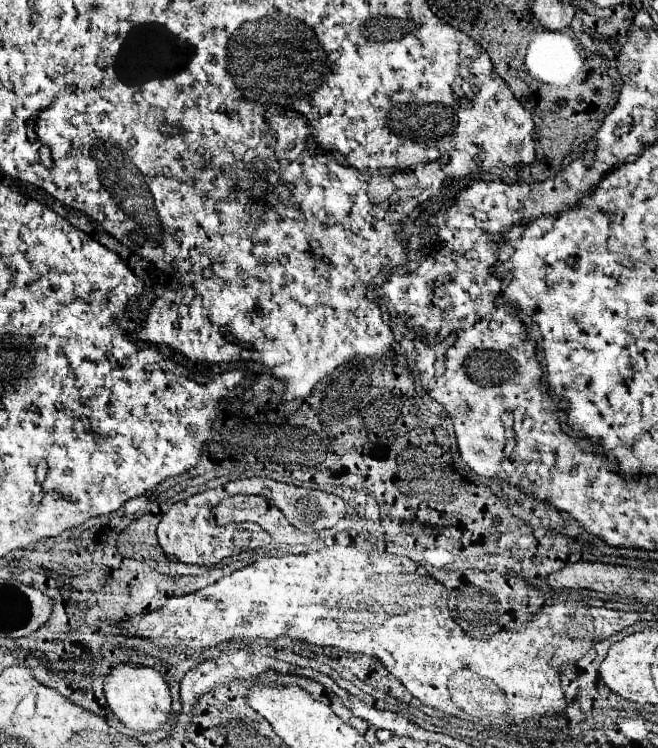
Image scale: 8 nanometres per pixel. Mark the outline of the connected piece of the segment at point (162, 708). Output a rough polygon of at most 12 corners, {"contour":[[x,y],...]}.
{"contour":[[119,664],[105,678],[115,718],[157,732],[171,716],[161,674]]}

